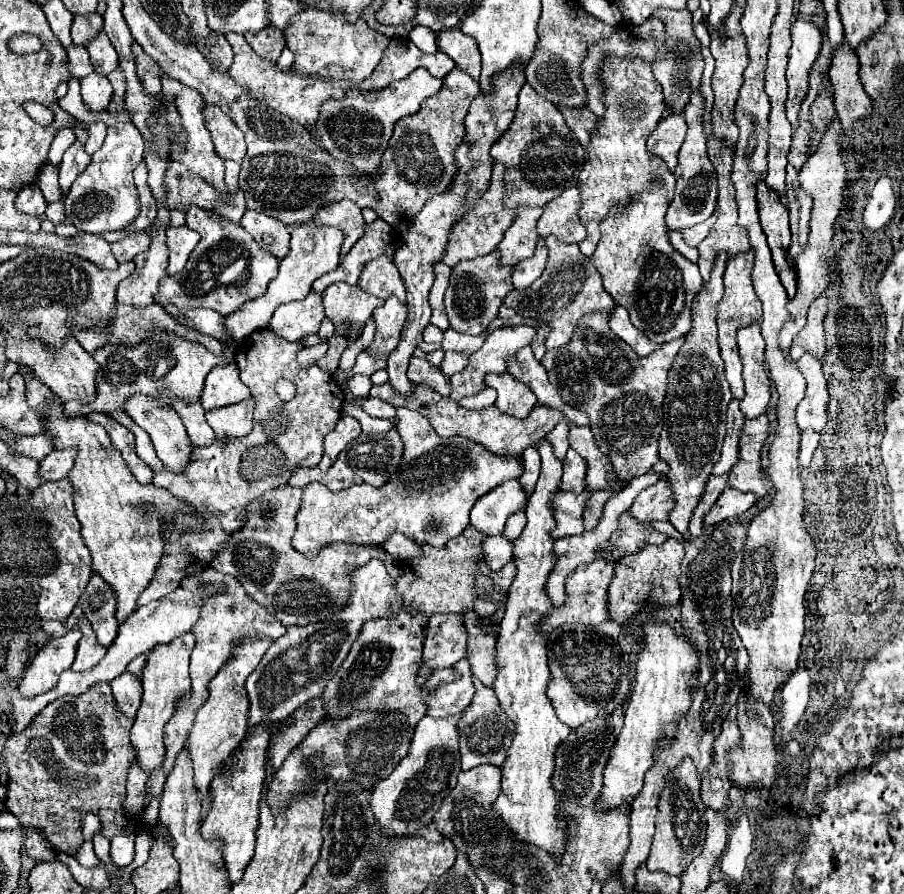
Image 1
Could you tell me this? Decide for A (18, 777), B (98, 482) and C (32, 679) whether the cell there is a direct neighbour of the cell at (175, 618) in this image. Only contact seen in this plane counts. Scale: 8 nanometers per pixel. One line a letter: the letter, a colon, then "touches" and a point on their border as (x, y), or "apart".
A: touches (55, 701)
B: touches (128, 616)
C: touches (48, 690)

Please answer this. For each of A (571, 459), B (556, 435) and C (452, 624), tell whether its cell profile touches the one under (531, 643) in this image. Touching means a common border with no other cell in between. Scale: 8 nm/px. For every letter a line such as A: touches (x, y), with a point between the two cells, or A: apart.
A: touches (560, 475)
B: touches (552, 450)
C: apart

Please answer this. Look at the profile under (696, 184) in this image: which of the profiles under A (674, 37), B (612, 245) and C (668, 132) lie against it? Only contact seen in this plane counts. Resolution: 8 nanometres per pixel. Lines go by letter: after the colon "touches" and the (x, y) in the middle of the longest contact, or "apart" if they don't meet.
A: touches (689, 100)
B: touches (665, 215)
C: touches (683, 141)

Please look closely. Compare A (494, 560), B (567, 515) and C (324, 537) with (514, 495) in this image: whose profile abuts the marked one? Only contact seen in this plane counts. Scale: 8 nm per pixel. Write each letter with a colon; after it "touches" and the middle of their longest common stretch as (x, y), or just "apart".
A: touches (493, 535)
B: apart
C: touches (487, 492)

